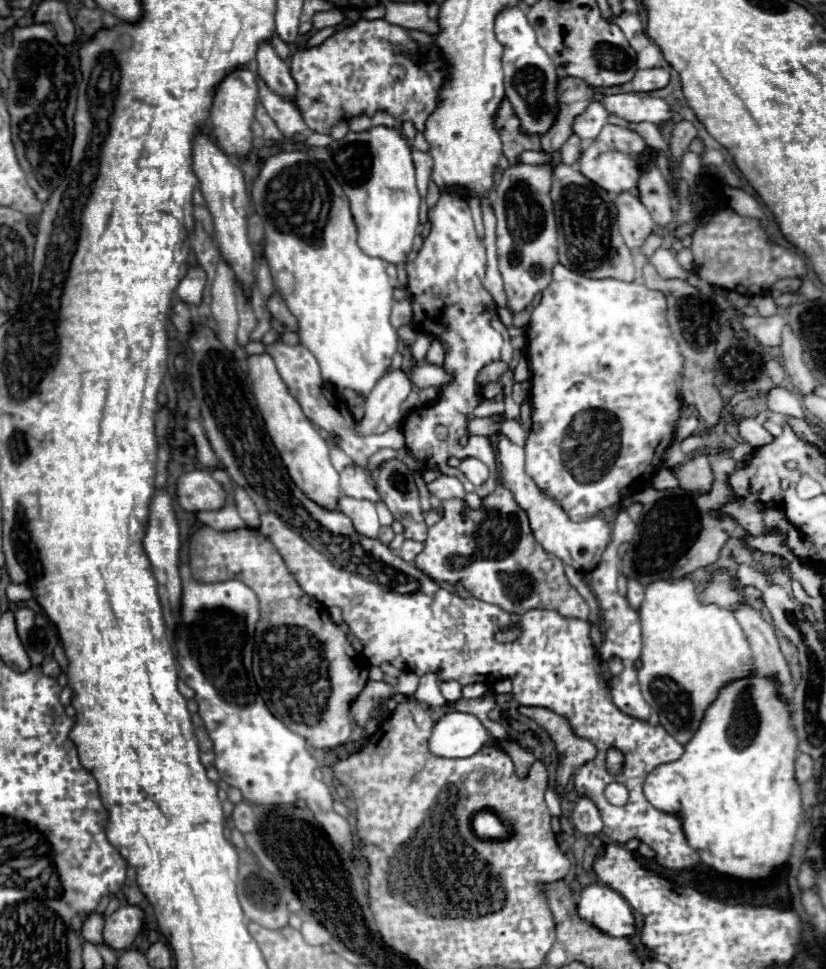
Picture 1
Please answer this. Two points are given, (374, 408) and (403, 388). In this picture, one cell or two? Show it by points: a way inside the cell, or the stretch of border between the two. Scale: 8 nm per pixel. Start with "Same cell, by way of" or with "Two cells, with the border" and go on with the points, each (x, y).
Same cell, by way of (391, 398)

